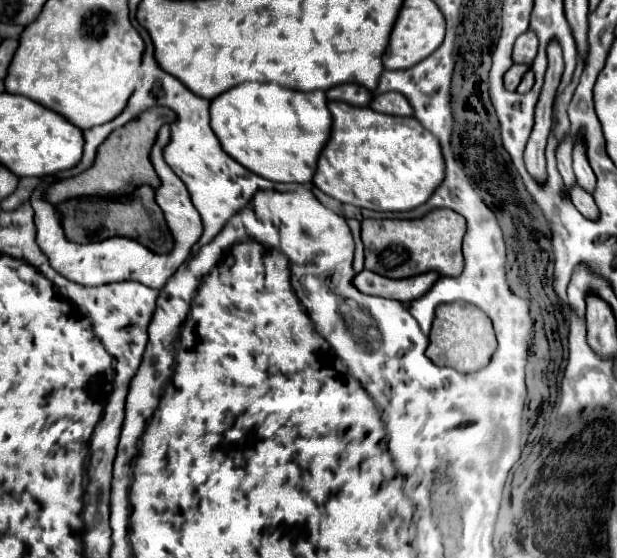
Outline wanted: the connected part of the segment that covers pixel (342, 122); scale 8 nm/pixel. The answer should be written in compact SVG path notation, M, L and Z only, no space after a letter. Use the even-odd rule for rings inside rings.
M331 101L331 137L319 155L313 185L329 197L363 209L409 211L425 203L443 181L445 165L439 141L413 117L375 113L369 107L353 107Z

